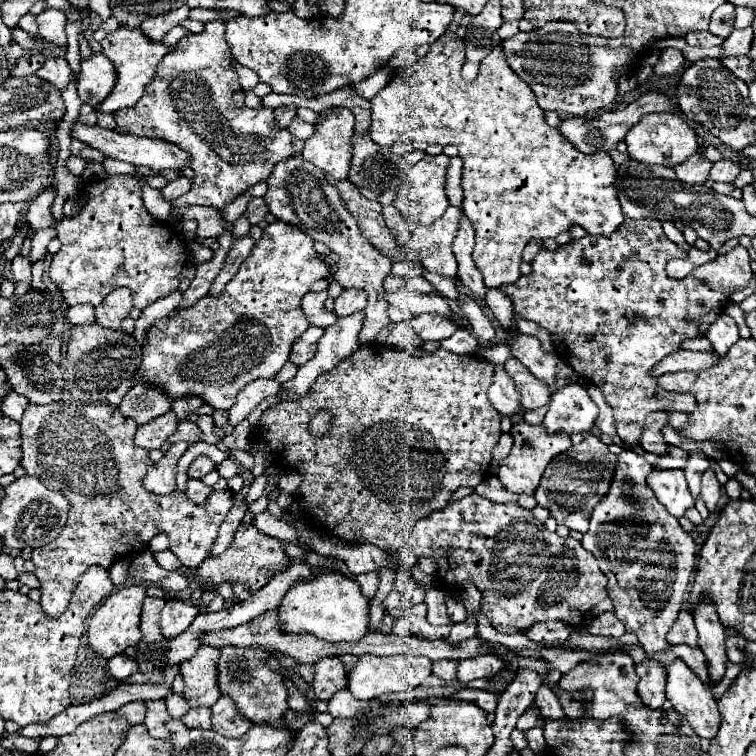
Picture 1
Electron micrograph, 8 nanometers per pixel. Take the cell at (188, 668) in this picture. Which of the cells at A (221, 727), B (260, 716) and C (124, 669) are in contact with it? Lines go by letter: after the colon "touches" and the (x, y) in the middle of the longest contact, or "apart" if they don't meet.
A: touches (215, 701)
B: touches (217, 671)
C: apart

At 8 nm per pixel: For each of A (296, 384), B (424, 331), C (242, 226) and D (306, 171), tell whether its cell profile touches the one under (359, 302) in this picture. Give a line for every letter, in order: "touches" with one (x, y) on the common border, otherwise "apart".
A: touches (351, 314)
B: apart
C: apart
D: touches (358, 287)

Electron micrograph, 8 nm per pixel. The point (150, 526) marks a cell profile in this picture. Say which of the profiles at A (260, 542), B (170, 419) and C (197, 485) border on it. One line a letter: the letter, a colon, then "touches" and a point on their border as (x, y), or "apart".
A: touches (202, 562)
B: touches (134, 441)
C: touches (195, 502)

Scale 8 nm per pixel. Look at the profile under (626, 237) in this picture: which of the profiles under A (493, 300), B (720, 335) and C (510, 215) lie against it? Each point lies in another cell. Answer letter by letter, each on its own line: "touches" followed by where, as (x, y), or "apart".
A: touches (508, 296)
B: touches (712, 322)
C: touches (605, 234)

